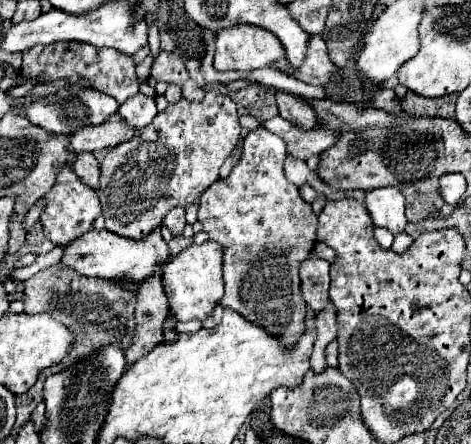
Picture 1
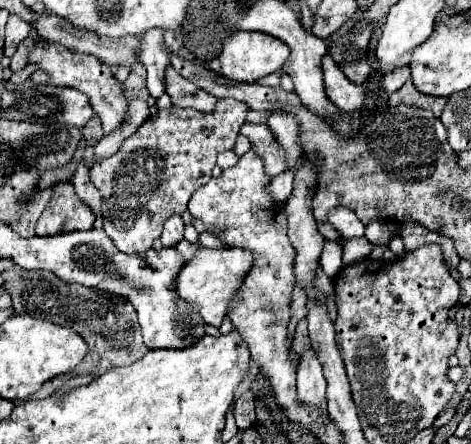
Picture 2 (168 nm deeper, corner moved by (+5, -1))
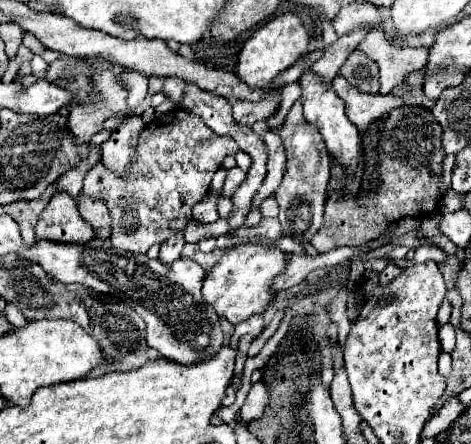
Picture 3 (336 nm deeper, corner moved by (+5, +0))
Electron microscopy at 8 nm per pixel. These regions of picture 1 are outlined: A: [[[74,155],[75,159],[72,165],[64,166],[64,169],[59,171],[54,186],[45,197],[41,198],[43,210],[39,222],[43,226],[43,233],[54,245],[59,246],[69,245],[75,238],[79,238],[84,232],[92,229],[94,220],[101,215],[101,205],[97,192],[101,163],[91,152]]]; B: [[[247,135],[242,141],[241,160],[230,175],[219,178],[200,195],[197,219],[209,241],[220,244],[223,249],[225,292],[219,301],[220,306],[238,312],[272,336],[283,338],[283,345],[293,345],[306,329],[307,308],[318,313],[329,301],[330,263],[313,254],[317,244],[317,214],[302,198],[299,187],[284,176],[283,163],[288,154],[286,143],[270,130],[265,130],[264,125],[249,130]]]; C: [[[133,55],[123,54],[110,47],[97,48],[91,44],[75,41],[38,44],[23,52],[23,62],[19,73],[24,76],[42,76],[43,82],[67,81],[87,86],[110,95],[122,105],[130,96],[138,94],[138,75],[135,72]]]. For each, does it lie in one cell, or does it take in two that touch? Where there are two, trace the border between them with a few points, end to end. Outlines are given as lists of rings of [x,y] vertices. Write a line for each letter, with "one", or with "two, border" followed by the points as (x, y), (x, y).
A: two, border (71, 165), (70, 167), (73, 171), (96, 190)
B: two, border (312, 253), (300, 264), (298, 271), (300, 291), (308, 307)
C: one

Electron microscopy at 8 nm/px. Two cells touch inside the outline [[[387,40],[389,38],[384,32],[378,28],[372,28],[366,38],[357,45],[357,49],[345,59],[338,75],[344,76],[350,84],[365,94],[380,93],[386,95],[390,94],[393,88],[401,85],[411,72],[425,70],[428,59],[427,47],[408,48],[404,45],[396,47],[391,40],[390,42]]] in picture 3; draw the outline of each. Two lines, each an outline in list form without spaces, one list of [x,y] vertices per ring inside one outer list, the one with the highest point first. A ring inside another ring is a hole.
[[[378,28],[368,32],[357,49],[364,52],[375,63],[379,70],[380,94],[390,94],[393,88],[401,85],[408,74],[423,71],[428,59],[427,47],[396,47],[386,34]]]
[[[355,49],[345,59],[344,64],[339,69],[338,75],[344,76],[350,84],[356,86],[356,89],[361,90],[365,94],[380,93],[377,63],[358,49]]]

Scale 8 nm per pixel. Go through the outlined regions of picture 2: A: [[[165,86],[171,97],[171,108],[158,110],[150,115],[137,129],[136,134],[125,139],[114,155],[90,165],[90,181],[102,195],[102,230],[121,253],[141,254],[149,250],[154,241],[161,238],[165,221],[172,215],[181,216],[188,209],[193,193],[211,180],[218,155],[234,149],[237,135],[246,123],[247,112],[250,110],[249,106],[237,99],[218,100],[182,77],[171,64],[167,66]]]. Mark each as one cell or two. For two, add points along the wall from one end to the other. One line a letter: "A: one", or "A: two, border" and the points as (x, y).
A: two, border (217, 99), (211, 112), (203, 112), (192, 107), (172, 105)

